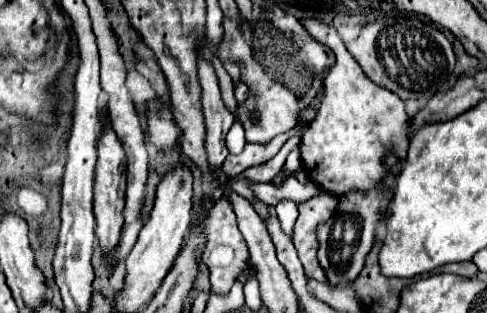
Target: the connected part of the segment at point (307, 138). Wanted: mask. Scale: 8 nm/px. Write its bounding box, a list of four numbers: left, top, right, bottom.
[300,17,408,195]

